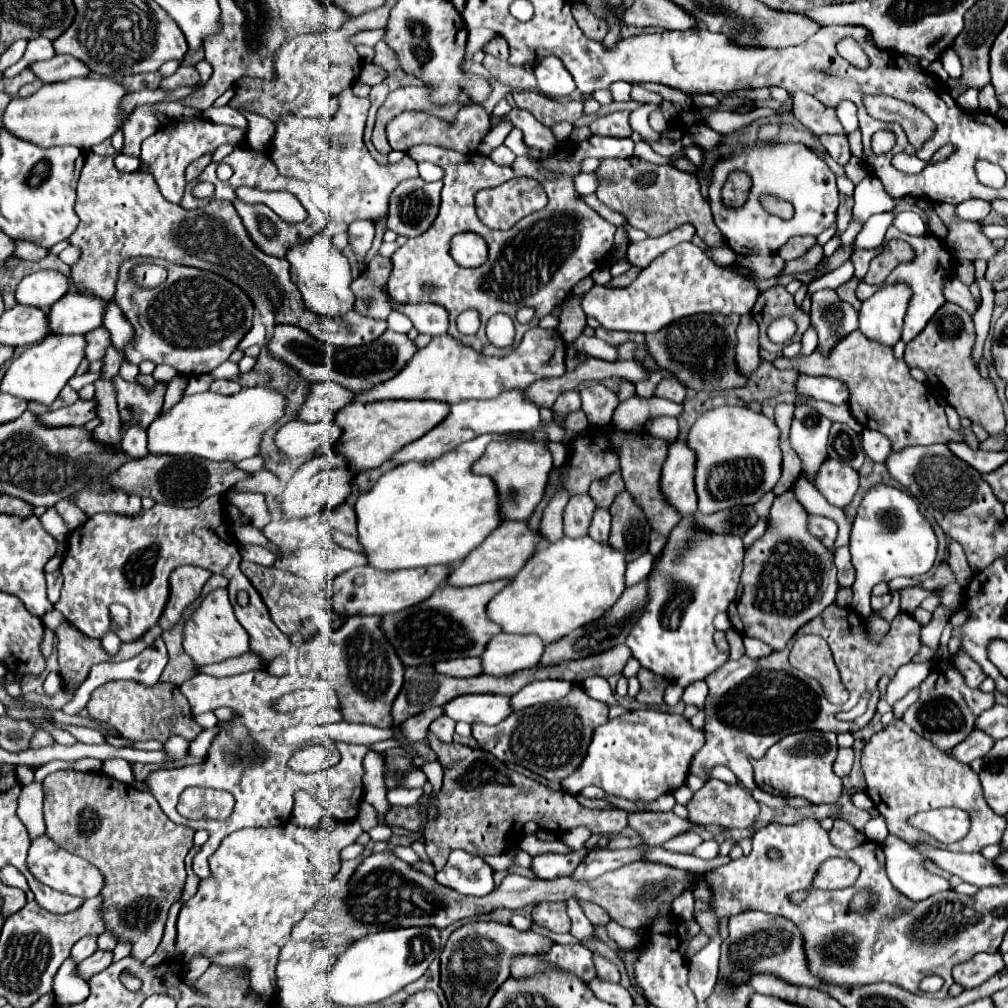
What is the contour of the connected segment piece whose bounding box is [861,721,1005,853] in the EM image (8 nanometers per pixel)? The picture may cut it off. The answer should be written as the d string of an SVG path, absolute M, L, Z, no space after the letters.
M897 721L871 737L863 749L861 767L867 781L867 795L885 817L889 834L897 835L910 845L925 843L941 847L927 833L907 825L911 815L937 807L959 807L971 817L969 833L959 843L945 845L945 849L955 853L975 853L981 851L981 847L995 843L995 839L1001 839L1005 825L1001 823L1001 815L991 811L985 803L977 773L969 765L945 755L945 751L939 751L933 743L927 743L927 739L919 739L919 735L915 735L903 721Z

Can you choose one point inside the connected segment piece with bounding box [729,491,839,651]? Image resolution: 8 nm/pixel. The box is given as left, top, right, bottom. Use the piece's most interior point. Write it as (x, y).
(789, 577)

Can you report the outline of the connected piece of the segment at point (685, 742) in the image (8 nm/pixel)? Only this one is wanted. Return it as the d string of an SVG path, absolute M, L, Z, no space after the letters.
M657 709L627 711L595 729L581 765L575 773L561 779L561 791L577 795L585 785L597 785L607 795L623 797L633 803L649 803L685 785L689 763L703 745L705 733L695 729L683 715Z

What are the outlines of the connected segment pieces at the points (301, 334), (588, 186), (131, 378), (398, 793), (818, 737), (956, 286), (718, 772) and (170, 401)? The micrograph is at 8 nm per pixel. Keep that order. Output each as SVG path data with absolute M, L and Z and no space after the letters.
M275 325L267 341L267 349L273 359L295 369L305 381L335 381L351 391L361 391L361 389L367 389L369 385L377 385L377 383L383 383L385 379L395 377L417 351L417 347L413 345L411 339L407 339L407 335L393 333L393 331L385 331L373 343L339 349L311 337L307 331L295 325Z
M577 173L573 177L573 183L575 183L575 187L577 187L579 193L593 193L595 187L597 187L595 173Z
M123 361L123 367L121 367L121 373L119 373L123 379L127 379L129 383L135 383L135 385L139 385L139 381L137 381L137 377L135 375L139 375L139 367L137 365L131 365L131 363L127 363L127 361Z
M389 789L387 791L387 801L391 805L401 805L401 807L409 807L413 803L417 803L417 799L423 795L423 789Z
M823 731L791 733L777 741L763 759L755 761L755 783L759 789L781 797L803 797L815 805L837 803L843 795L843 781L835 775L833 763L837 757L837 735Z
M947 277L945 285L943 285L943 295L945 295L947 301L957 303L959 307L963 307L969 313L975 313L975 301L973 301L973 297L969 293L969 287L965 283L961 283L959 279Z
M715 767L713 771L711 771L711 777L715 777L715 779L721 779L721 781L725 781L725 783L731 783L731 785L739 785L739 779L737 779L737 775L733 775L727 767Z
M175 375L175 377L167 383L167 391L165 391L165 409L167 409L167 407L173 407L173 405L181 399L185 387L187 387L187 379L181 377L181 375Z

